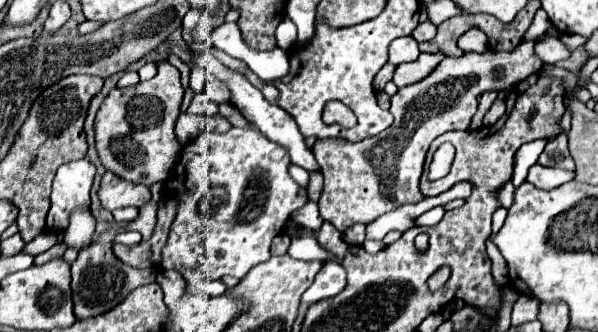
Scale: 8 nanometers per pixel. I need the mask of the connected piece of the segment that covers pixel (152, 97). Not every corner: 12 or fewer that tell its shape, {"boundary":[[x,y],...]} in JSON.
{"boundary":[[179,71],[113,87],[93,123],[103,167],[147,187],[181,155]]}

